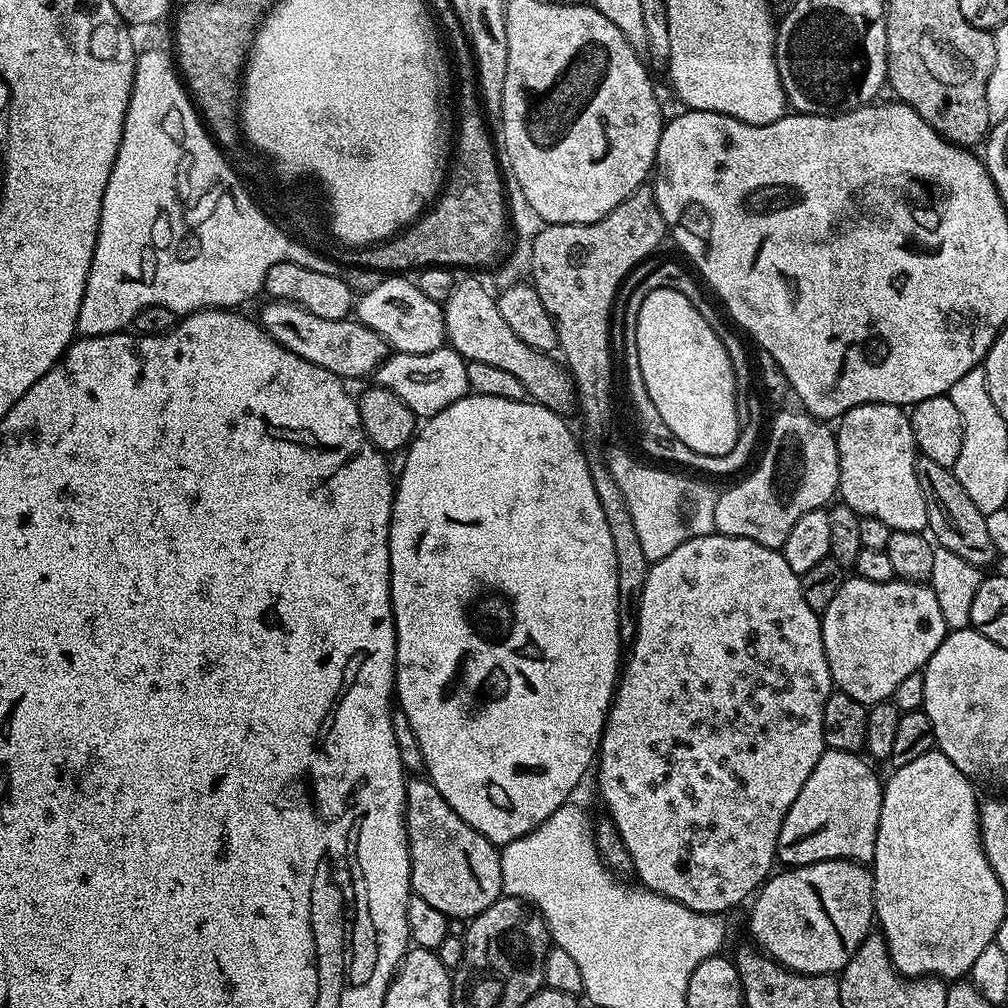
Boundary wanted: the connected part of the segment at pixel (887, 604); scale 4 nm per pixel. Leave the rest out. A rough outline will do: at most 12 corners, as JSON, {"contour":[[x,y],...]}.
{"contour":[[845,579],[820,629],[833,685],[895,697],[950,631],[932,587]]}

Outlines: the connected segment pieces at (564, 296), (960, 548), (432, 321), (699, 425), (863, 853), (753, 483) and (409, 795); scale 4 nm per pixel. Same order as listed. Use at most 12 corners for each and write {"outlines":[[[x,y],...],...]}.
{"outlines":[[[641,186],[598,222],[544,224],[530,283],[576,385],[618,563],[619,638],[652,564],[608,468],[608,324],[666,225]],[[917,459],[937,545],[997,563],[986,514],[937,462]],[[404,274],[359,293],[354,316],[392,352],[446,344],[442,305]],[[688,294],[636,315],[638,366],[662,422],[721,456],[740,437],[721,333]],[[825,750],[782,822],[781,865],[871,865],[884,784]],[[777,411],[768,449],[717,495],[721,537],[783,542],[840,487],[835,431]],[[431,780],[405,783],[413,893],[471,921],[503,893],[500,848]]]}

